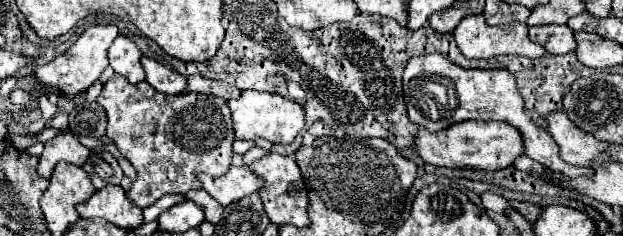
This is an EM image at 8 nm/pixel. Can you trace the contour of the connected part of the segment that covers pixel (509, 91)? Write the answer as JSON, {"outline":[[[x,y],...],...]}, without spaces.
{"outline":[[[428,53],[428,55],[412,57],[406,63],[402,85],[404,85],[404,101],[406,101],[410,121],[420,127],[426,127],[428,131],[442,131],[450,127],[452,123],[460,123],[468,119],[502,121],[502,123],[514,125],[522,133],[524,153],[530,159],[570,179],[580,177],[580,175],[592,175],[588,167],[568,165],[566,161],[560,159],[556,143],[552,141],[550,133],[538,127],[530,119],[524,107],[524,99],[516,87],[516,77],[512,77],[508,69],[464,69],[448,61],[442,53]]]}

